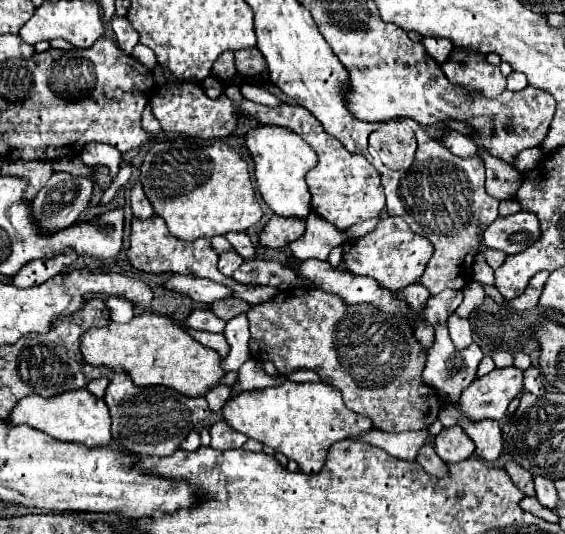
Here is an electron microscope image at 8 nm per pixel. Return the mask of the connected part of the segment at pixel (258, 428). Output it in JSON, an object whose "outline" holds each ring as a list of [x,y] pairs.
{"outline":[[[285,382],[281,386],[265,390],[239,392],[231,400],[227,400],[221,412],[227,426],[245,434],[247,438],[271,446],[275,452],[285,454],[289,460],[295,460],[299,470],[305,474],[315,474],[317,470],[321,470],[327,456],[327,448],[333,442],[357,436],[373,428],[369,418],[345,408],[341,392],[325,382]]]}

